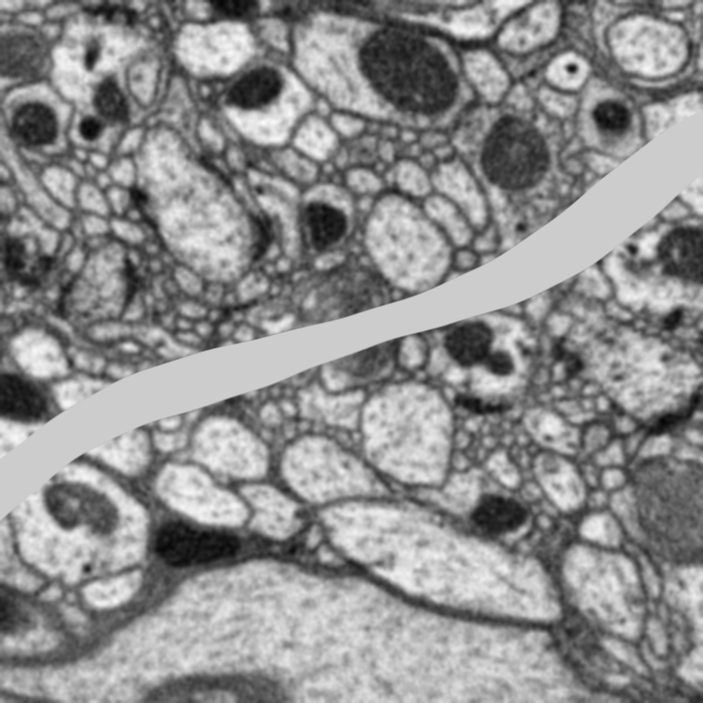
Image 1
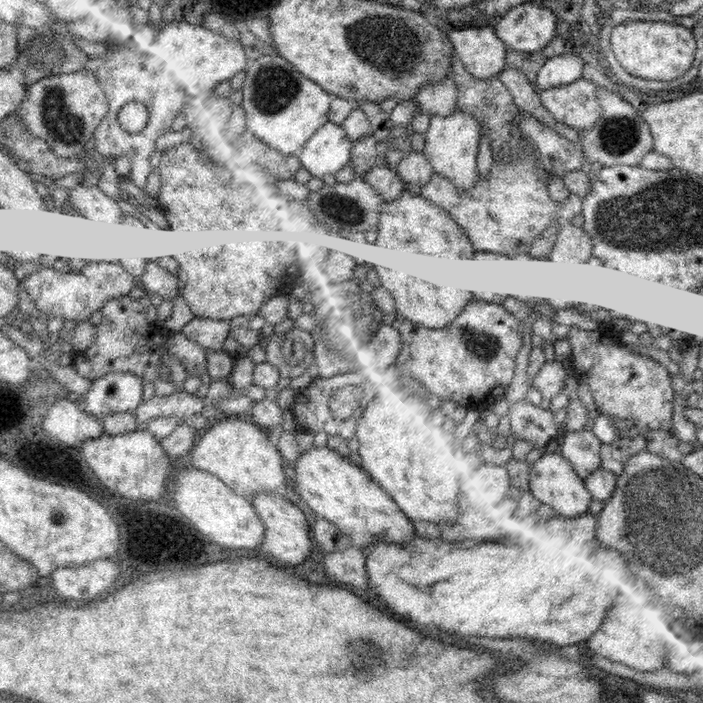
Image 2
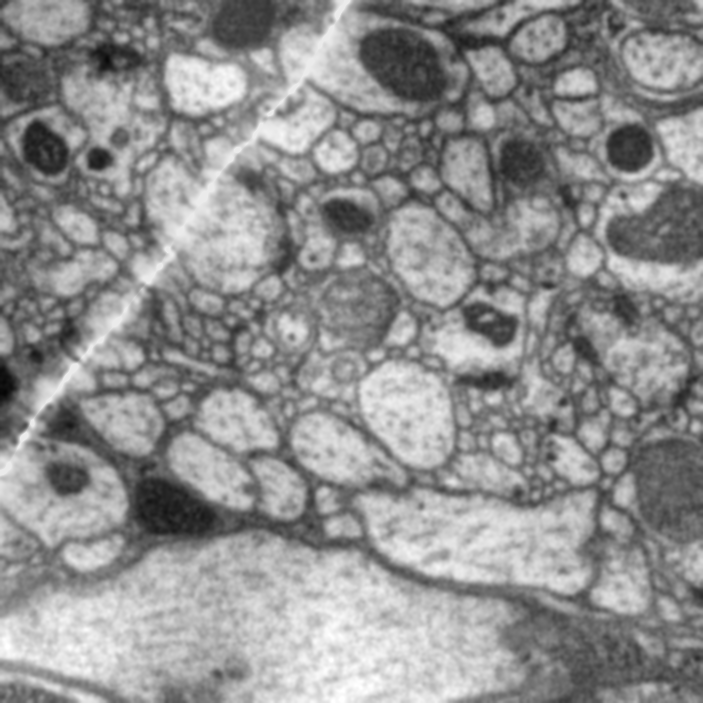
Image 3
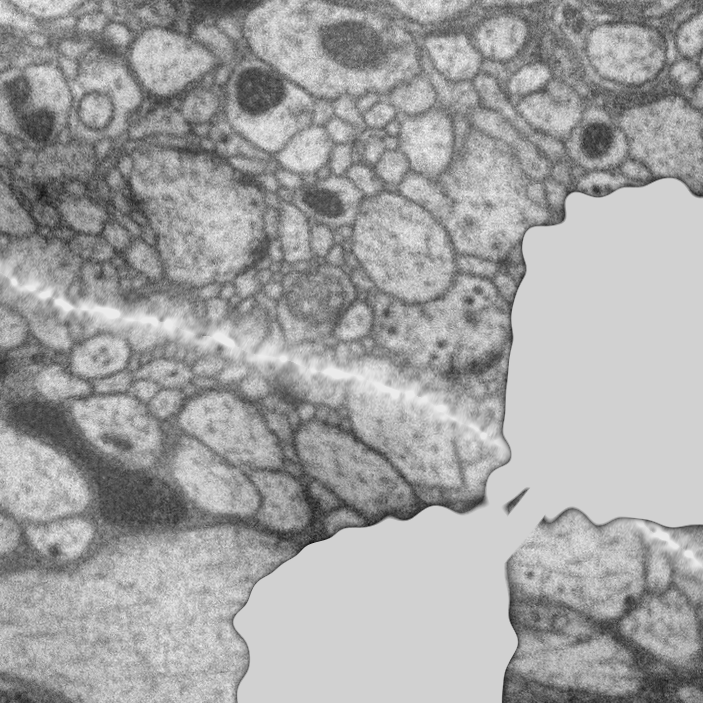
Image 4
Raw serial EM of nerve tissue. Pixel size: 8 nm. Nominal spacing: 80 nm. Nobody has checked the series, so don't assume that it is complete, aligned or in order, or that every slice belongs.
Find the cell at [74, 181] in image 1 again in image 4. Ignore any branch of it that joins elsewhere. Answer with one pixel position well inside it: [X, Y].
[82, 216]

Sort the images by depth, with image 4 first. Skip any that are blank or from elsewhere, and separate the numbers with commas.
4, 2, 3, 1

